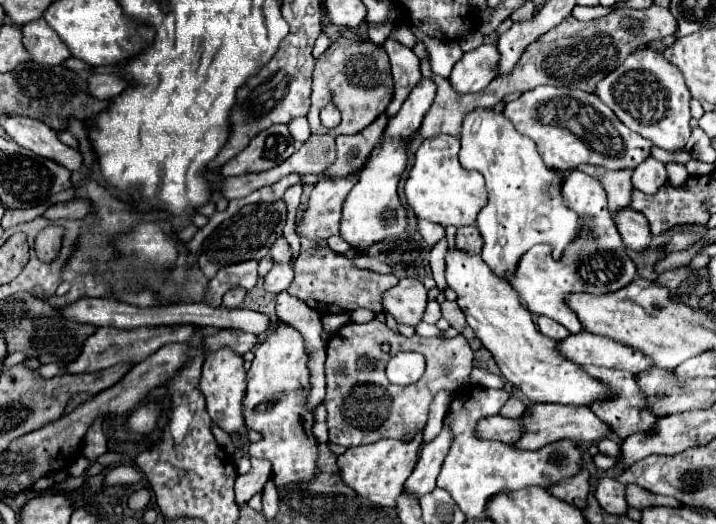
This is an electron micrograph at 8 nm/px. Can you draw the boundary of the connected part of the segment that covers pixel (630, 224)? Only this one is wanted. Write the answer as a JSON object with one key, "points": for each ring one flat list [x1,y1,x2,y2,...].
{"points":[[627,206,625,210,617,210,617,214,613,214,613,220,629,250,641,252,649,246,651,230,649,230,649,222,643,214,639,214,637,210]]}

